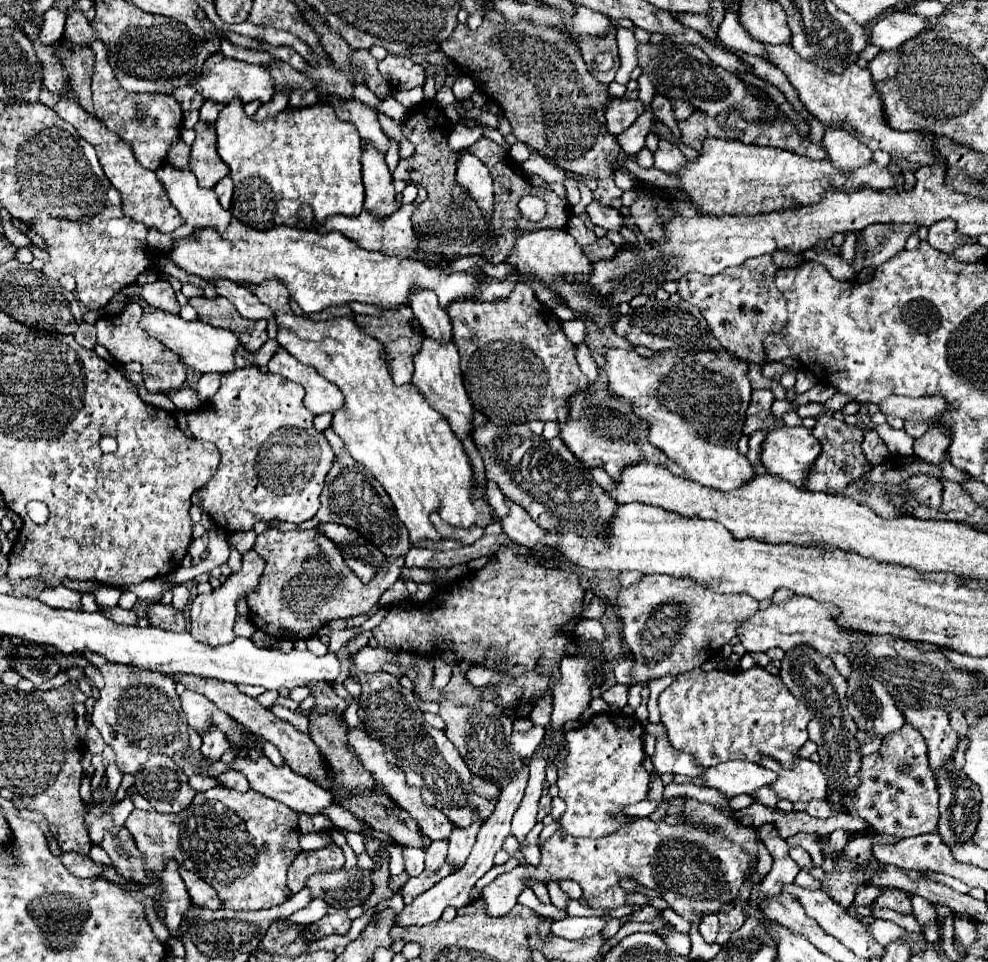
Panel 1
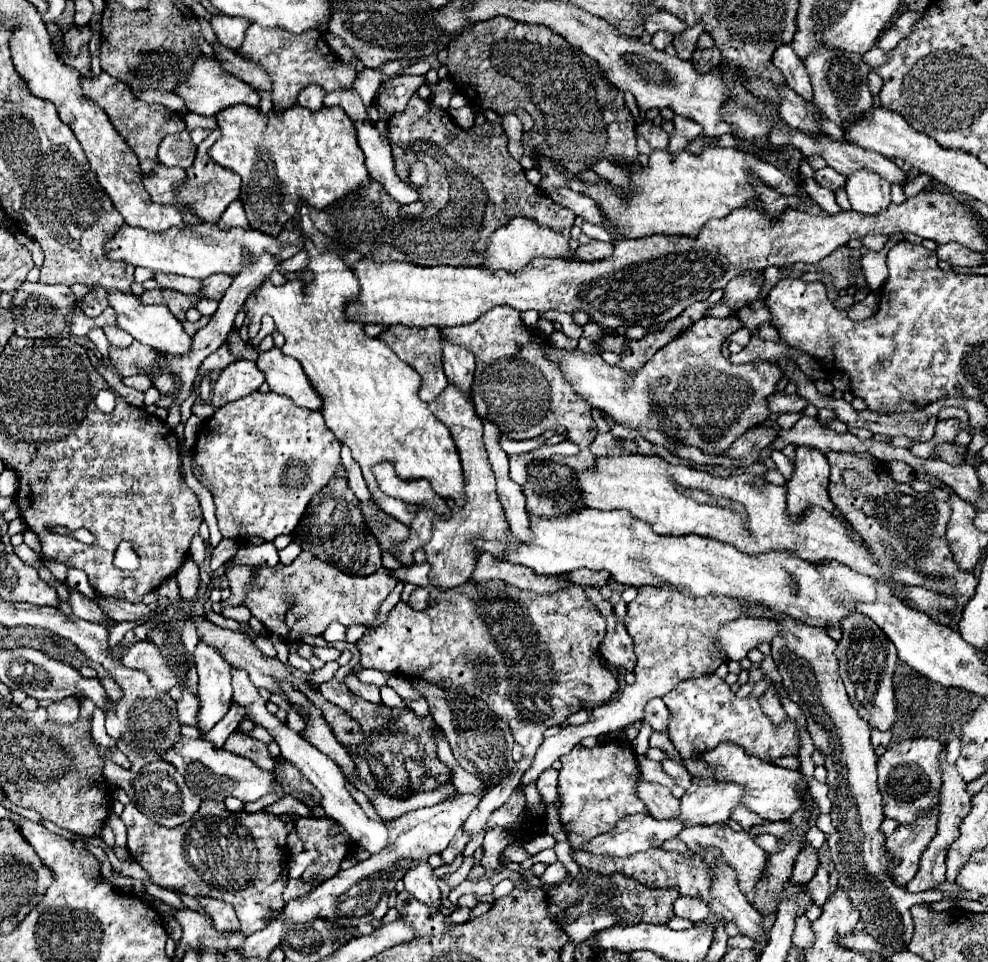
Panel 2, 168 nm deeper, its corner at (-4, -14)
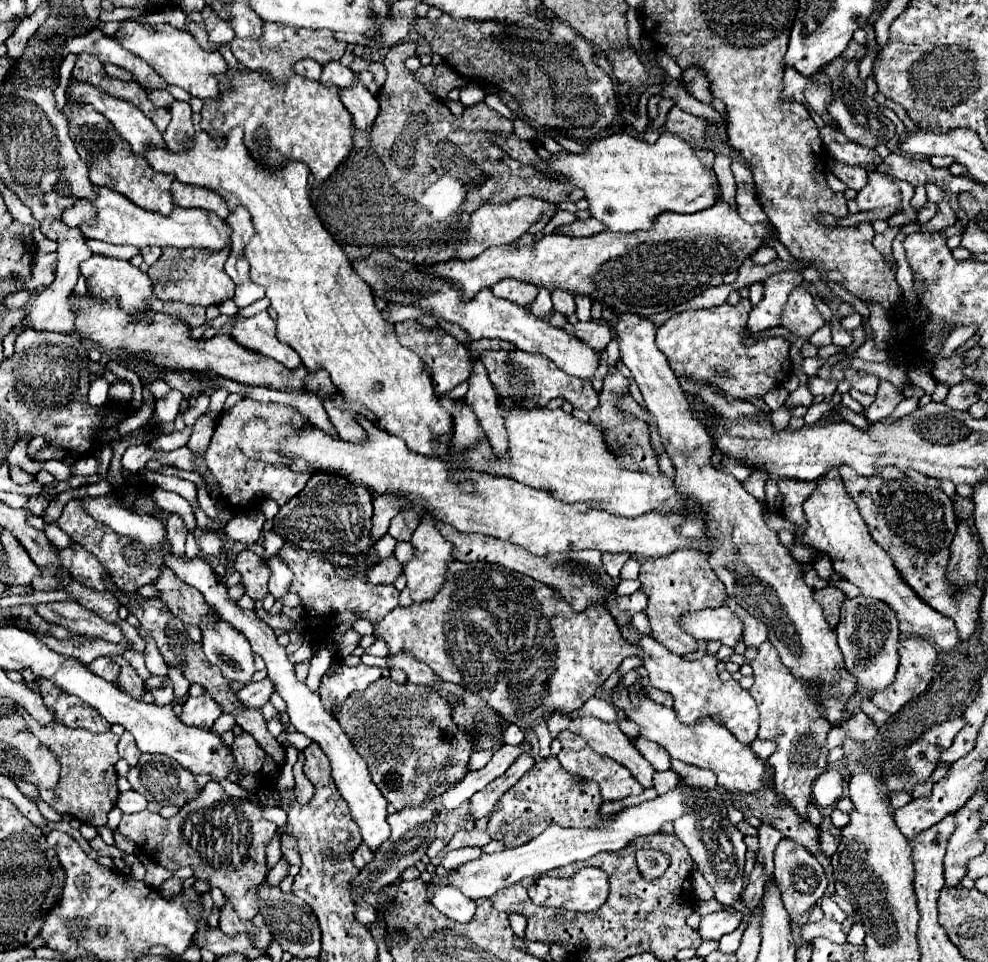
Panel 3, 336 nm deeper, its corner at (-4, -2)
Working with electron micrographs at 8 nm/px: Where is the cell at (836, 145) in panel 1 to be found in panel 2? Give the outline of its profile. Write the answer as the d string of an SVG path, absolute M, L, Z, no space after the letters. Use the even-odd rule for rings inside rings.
M866 168L846 176L844 190L852 204L852 210L860 214L882 212L890 204L890 184Z

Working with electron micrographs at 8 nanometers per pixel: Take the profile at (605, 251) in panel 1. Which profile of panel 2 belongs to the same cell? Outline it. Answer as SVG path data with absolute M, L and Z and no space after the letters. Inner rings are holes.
M592 240L586 246L578 246L576 256L578 256L578 260L584 260L584 262L596 262L596 260L604 260L604 258L612 256L612 252L614 252L614 244L612 242Z

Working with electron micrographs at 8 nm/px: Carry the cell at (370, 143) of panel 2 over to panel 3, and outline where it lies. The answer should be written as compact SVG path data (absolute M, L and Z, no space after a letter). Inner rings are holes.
M358 78L350 88L340 90L340 98L346 110L352 114L356 128L372 126L372 122L378 116L378 102Z

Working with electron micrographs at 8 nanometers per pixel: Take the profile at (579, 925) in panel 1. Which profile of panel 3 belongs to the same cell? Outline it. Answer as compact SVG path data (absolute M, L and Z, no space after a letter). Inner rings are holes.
M738 910L712 912L712 914L702 918L702 922L700 922L700 936L704 940L720 940L724 934L734 932L740 926L742 918L744 918L744 914L738 912Z

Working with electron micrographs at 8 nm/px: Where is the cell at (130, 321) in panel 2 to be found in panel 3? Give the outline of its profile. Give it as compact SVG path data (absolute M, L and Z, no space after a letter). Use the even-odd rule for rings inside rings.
M92 254L92 258L84 260L84 264L80 264L80 272L86 276L86 284L88 284L88 292L96 298L102 300L110 300L112 296L118 298L120 306L126 312L132 314L148 314L150 308L146 306L146 298L152 298L152 282L146 274L142 274L140 268L132 266L130 260L118 260L118 258L110 258L104 254Z

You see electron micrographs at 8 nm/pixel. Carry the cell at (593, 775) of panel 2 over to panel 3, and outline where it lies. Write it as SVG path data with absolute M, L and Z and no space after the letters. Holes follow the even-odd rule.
M564 730L564 732L560 732L558 740L562 742L562 752L558 754L558 760L560 760L560 764L566 768L566 772L570 772L572 776L584 778L584 780L594 780L594 782L598 782L600 792L602 792L602 798L604 798L606 802L610 802L610 800L622 800L622 798L626 798L626 796L636 796L636 794L640 794L640 792L644 790L642 784L636 782L636 778L628 772L626 766L622 766L620 762L610 760L608 756L596 754L580 736L576 736L576 734Z

